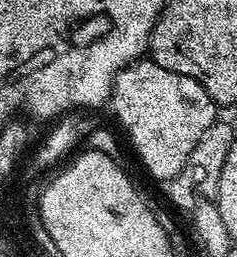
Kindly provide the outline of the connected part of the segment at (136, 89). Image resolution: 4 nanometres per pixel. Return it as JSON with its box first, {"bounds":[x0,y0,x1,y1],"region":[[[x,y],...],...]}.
{"bounds":[111,60,218,184],"region":[[[137,60],[116,73],[111,106],[145,172],[160,184],[182,172],[182,164],[194,152],[194,144],[198,144],[202,132],[218,120],[218,107],[198,80],[170,72],[151,60]]]}

